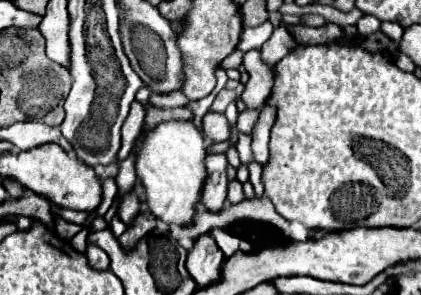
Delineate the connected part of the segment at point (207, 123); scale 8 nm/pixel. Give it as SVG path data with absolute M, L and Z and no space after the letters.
M206 113L204 115L204 127L202 133L204 137L208 137L212 143L218 141L228 141L230 139L230 129L232 125L228 123L228 119L220 113Z

